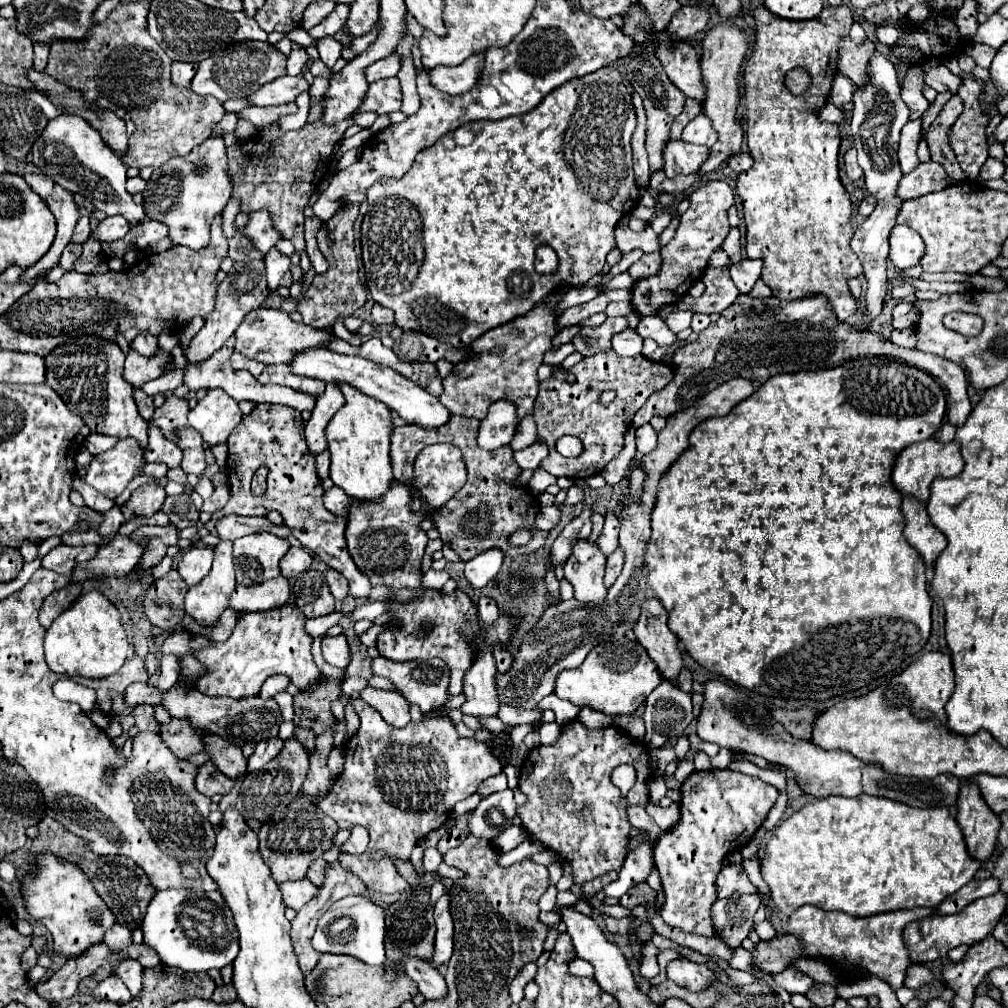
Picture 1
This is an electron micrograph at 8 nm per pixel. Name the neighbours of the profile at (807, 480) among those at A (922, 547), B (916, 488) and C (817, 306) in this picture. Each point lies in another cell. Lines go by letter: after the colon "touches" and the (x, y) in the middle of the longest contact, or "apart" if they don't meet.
A: touches (904, 534)
B: touches (895, 461)
C: touches (866, 358)

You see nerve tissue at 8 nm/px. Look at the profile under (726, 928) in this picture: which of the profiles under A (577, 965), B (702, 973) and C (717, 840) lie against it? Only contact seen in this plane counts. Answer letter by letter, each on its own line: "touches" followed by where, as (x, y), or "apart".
A: apart
B: apart
C: touches (711, 917)

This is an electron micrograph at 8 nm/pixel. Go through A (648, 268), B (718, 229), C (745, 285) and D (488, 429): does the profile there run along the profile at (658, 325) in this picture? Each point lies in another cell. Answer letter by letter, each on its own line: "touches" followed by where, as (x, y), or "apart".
A: apart
B: touches (649, 315)
C: apart
D: apart

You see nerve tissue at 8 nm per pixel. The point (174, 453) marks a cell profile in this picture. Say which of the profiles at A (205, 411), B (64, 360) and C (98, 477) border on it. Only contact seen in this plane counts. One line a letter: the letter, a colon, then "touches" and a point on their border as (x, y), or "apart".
A: apart
B: touches (147, 437)
C: touches (144, 456)

